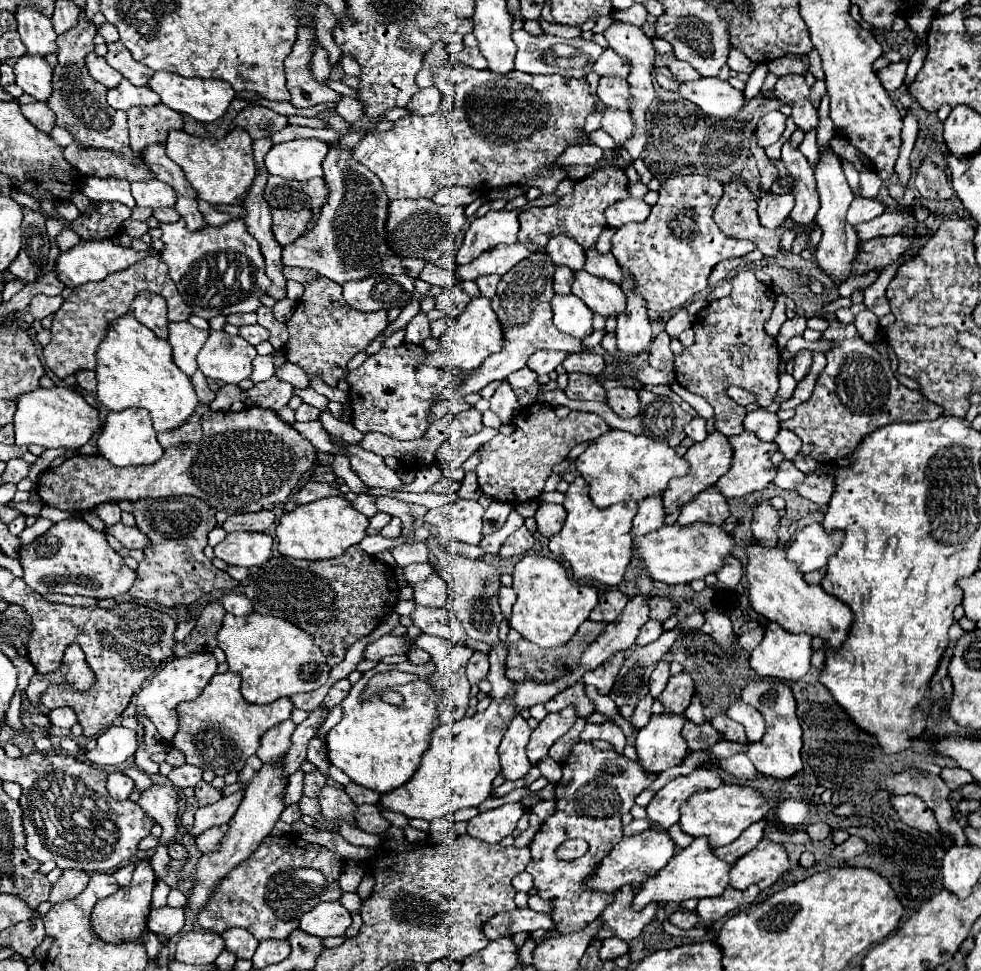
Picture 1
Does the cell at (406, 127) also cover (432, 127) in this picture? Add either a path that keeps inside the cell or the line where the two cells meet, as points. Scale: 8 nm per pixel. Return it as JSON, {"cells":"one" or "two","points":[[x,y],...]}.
{"cells":"one","points":[[424,139]]}

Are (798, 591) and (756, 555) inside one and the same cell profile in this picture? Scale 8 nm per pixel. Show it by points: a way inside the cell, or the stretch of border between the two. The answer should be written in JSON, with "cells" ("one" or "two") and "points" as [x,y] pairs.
{"cells":"one","points":[[799,588]]}

